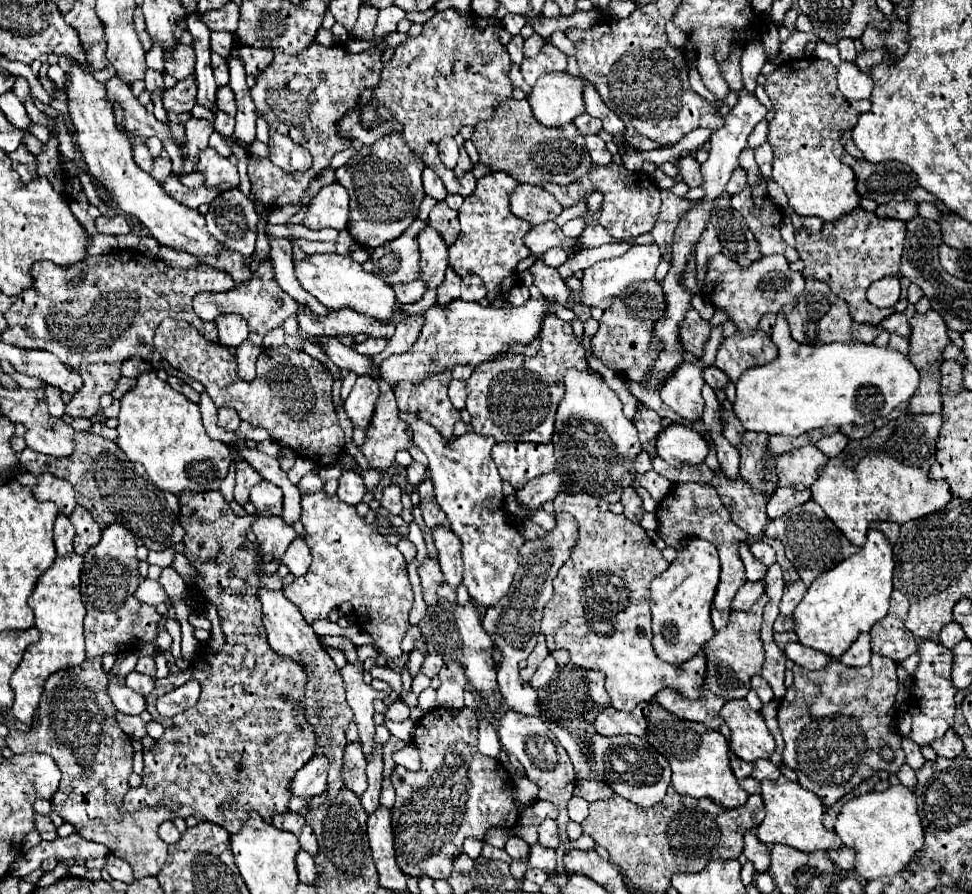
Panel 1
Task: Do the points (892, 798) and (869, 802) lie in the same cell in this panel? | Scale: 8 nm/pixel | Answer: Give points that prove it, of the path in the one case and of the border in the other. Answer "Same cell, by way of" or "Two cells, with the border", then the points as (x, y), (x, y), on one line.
Same cell, by way of (881, 798)

